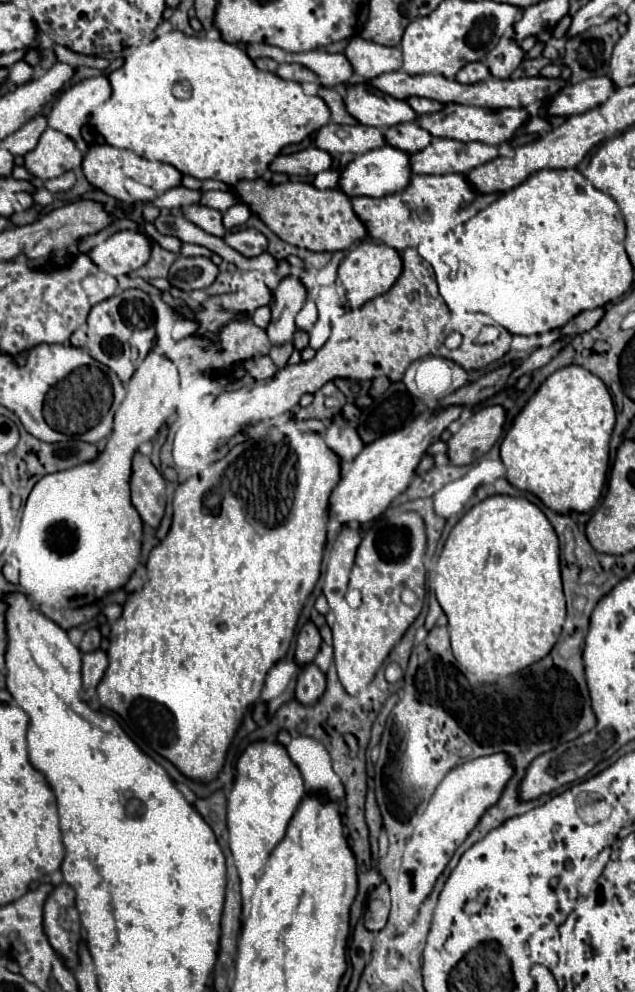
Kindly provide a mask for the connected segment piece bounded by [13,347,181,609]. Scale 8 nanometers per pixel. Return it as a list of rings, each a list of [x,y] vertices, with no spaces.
[[[153,347],[143,359],[143,363],[137,367],[131,381],[127,383],[127,397],[115,413],[115,427],[105,451],[99,453],[91,463],[83,463],[79,467],[41,477],[33,487],[23,509],[19,539],[13,547],[13,553],[21,563],[19,583],[39,607],[65,609],[63,605],[75,597],[83,597],[85,603],[93,603],[101,599],[105,593],[115,591],[127,583],[129,575],[137,567],[143,525],[139,513],[135,511],[129,499],[131,457],[137,451],[139,443],[153,439],[161,425],[175,413],[179,389],[181,385],[175,363],[165,355],[159,355]]]

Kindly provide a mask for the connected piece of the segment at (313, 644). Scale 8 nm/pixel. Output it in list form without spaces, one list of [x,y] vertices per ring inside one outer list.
[[[307,621],[299,635],[297,635],[297,649],[295,649],[295,659],[299,665],[303,663],[311,663],[317,655],[321,647],[321,635],[319,635],[319,629],[315,627],[313,621]]]

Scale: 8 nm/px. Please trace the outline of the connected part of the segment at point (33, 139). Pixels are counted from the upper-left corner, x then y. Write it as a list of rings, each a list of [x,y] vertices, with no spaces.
[[[33,117],[31,121],[27,121],[21,129],[17,129],[15,133],[11,133],[9,137],[3,139],[3,147],[13,153],[13,155],[25,155],[27,151],[31,151],[37,145],[39,135],[47,129],[47,119],[45,117]]]

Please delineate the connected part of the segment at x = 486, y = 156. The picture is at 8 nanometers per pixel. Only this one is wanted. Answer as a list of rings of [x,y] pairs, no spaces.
[[[433,139],[423,151],[409,155],[413,173],[467,173],[499,155],[497,147],[455,139]]]

